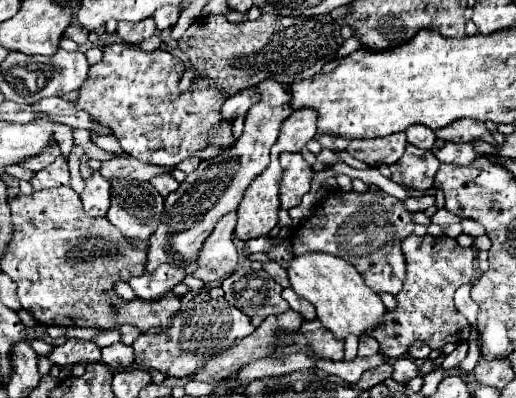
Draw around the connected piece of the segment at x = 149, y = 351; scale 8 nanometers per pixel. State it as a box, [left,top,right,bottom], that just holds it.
[132,286,256,376]

